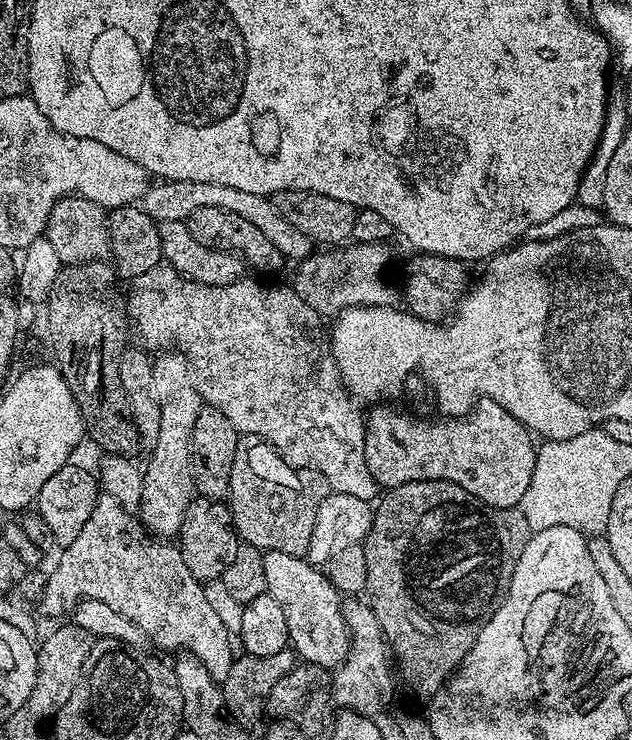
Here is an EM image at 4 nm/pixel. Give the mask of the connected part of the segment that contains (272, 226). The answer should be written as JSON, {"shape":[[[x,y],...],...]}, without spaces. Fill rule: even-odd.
{"shape":[[[165,180],[153,183],[146,189],[144,195],[138,201],[139,207],[143,208],[150,218],[157,222],[174,222],[175,220],[187,221],[194,210],[202,210],[202,206],[214,206],[223,212],[238,214],[238,218],[246,218],[250,226],[255,226],[274,246],[278,246],[281,257],[288,256],[293,262],[305,260],[313,255],[314,245],[302,230],[294,230],[282,214],[272,205],[271,199],[267,196],[250,194],[247,190],[234,190],[234,186],[222,186],[218,182],[194,182],[193,180]]]}

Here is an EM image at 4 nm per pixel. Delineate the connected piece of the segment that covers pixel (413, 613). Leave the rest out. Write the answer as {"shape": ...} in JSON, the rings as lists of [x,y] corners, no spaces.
{"shape":[[[415,480],[406,482],[397,488],[387,489],[379,497],[372,513],[372,525],[363,540],[364,553],[366,554],[366,603],[378,618],[378,626],[384,632],[384,638],[391,655],[400,663],[400,672],[404,680],[420,696],[431,698],[444,687],[449,676],[459,668],[460,663],[470,654],[482,626],[490,622],[490,618],[498,610],[508,592],[510,582],[514,578],[514,570],[518,566],[518,558],[522,558],[522,550],[526,550],[528,539],[532,537],[533,530],[526,522],[526,514],[517,506],[514,508],[495,508],[483,504],[474,494],[462,490],[454,482],[445,480]]]}

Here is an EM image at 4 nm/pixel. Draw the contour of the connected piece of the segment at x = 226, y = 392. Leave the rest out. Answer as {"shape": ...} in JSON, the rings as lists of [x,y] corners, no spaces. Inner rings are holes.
{"shape":[[[161,266],[155,268],[154,270],[146,270],[146,274],[138,274],[138,278],[134,278],[130,281],[126,288],[126,309],[129,314],[129,317],[134,321],[134,328],[140,331],[140,340],[139,343],[143,345],[145,349],[153,350],[152,348],[160,348],[156,350],[164,350],[169,346],[175,346],[182,353],[185,360],[188,361],[193,373],[194,379],[200,389],[200,399],[203,401],[207,407],[213,408],[214,410],[222,410],[222,414],[226,414],[226,418],[230,418],[230,422],[236,428],[237,433],[246,435],[246,436],[255,436],[259,438],[261,441],[267,442],[272,445],[273,448],[276,449],[278,455],[288,463],[288,465],[297,470],[307,470],[309,472],[317,472],[320,476],[324,476],[326,478],[326,482],[328,483],[329,489],[333,492],[341,492],[342,494],[351,494],[354,498],[362,498],[363,500],[367,500],[369,502],[375,501],[378,496],[378,485],[376,480],[370,474],[370,466],[366,466],[366,450],[364,449],[364,421],[365,417],[360,416],[360,412],[356,407],[358,407],[357,401],[354,399],[351,392],[348,391],[347,388],[344,387],[343,384],[340,383],[340,371],[338,370],[338,366],[336,365],[336,359],[334,358],[334,354],[332,353],[332,341],[330,339],[329,329],[324,328],[325,321],[322,319],[321,313],[316,312],[298,293],[296,293],[295,287],[288,286],[288,288],[267,288],[264,284],[259,284],[256,280],[248,280],[249,278],[241,278],[233,282],[233,284],[226,284],[222,286],[206,286],[202,282],[194,282],[193,280],[187,280],[184,276],[180,275],[179,272],[176,272],[173,268],[169,268],[167,266]]]}

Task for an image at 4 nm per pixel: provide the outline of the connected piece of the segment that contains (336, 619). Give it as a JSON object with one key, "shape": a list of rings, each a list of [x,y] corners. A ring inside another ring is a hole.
{"shape":[[[265,552],[263,569],[266,574],[267,595],[282,606],[291,647],[301,661],[316,664],[325,670],[335,670],[348,656],[348,627],[344,621],[341,593],[317,565],[309,564],[304,556]]]}

